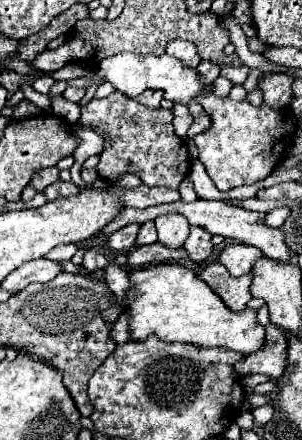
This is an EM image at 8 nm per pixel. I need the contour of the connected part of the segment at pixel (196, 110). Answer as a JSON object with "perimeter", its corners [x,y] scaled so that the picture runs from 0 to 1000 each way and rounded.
{"perimeter":[[[636,227],[636,232],[623,236],[623,245],[629,245],[629,259],[636,259],[636,268],[642,268],[642,277],[636,277],[629,295],[623,295],[623,309],[636,314],[636,309],[675,300],[675,295],[695,286],[695,264],[682,259],[682,250],[675,250],[649,227]]]}

